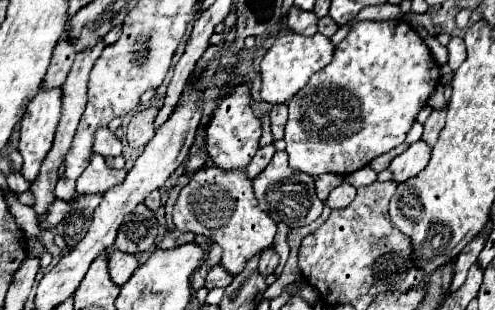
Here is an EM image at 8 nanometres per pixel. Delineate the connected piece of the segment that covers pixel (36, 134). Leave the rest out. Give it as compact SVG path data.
M41 88L37 96L29 102L29 108L21 118L19 138L19 152L23 156L21 174L29 182L37 178L39 166L53 144L59 120L61 120L61 88Z

